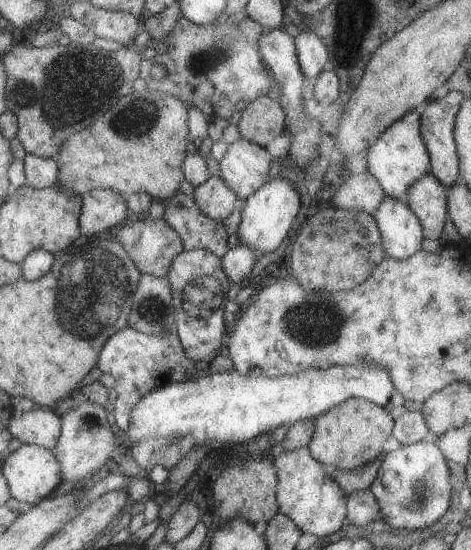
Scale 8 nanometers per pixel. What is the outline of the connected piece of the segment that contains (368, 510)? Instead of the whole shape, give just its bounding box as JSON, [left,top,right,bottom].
[345,488,379,527]

